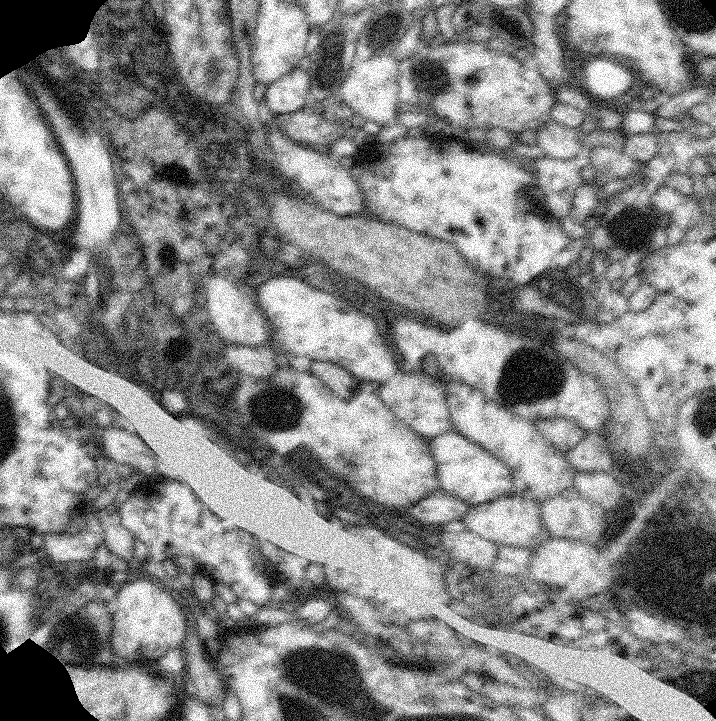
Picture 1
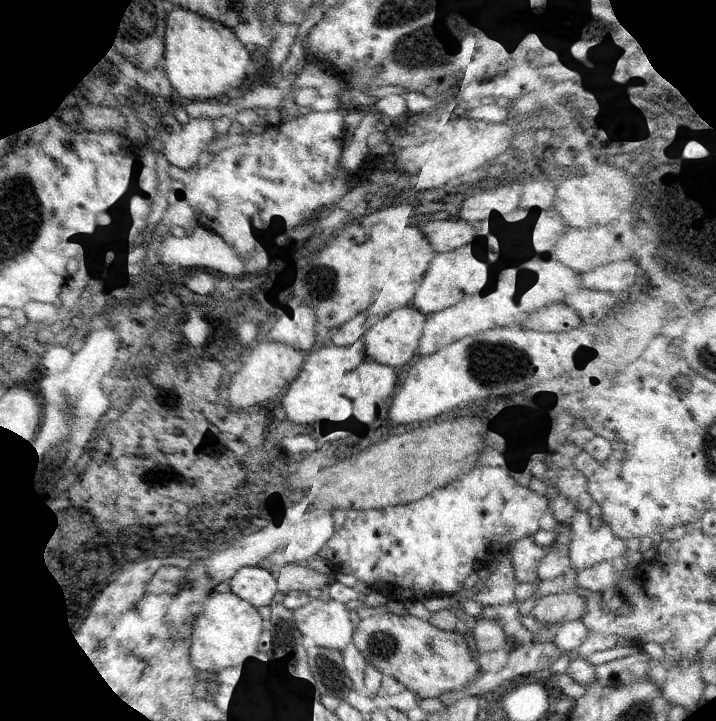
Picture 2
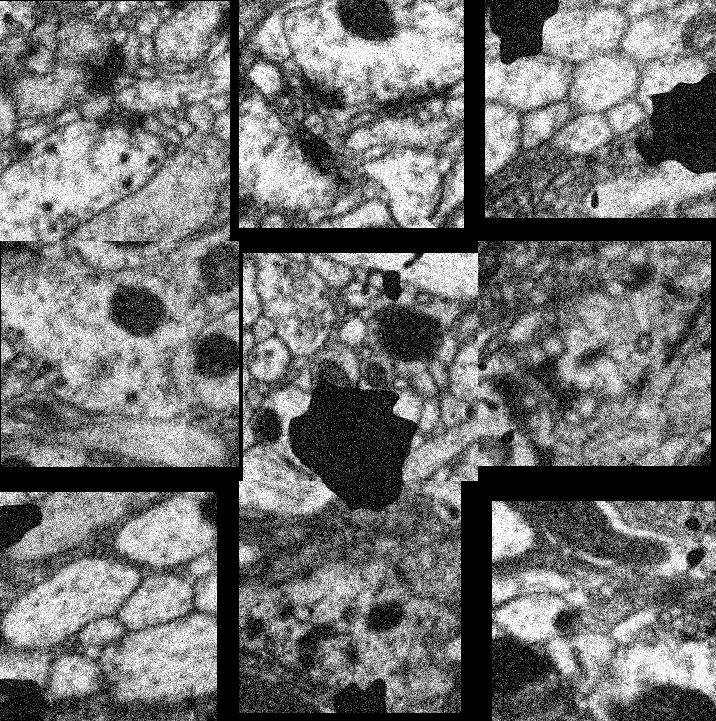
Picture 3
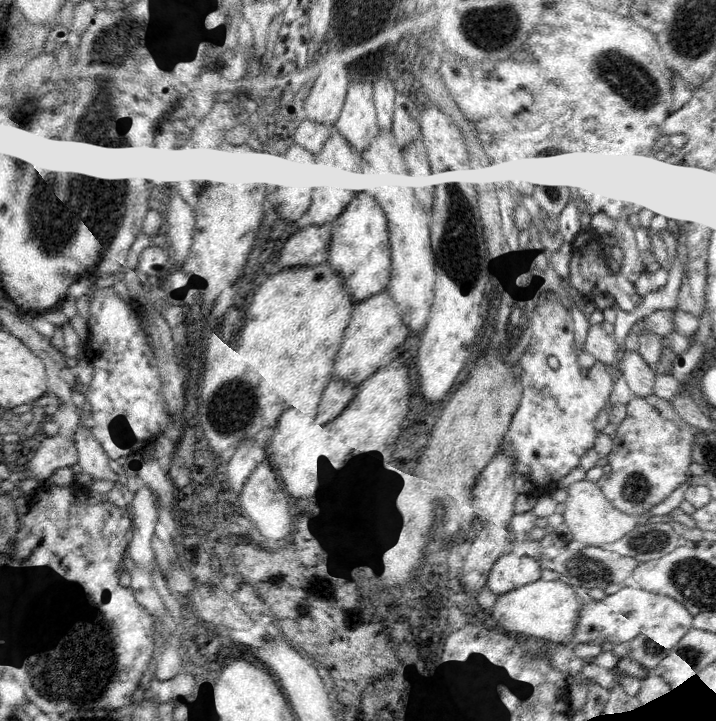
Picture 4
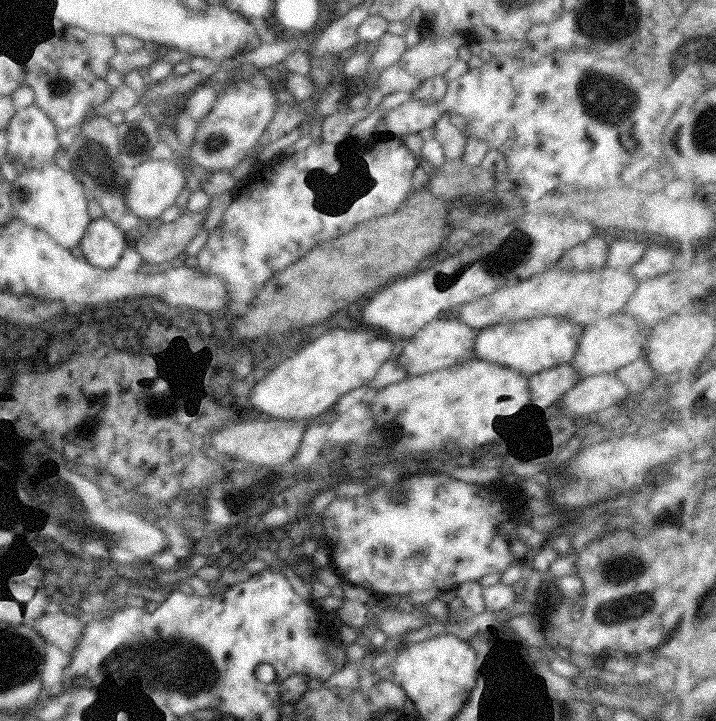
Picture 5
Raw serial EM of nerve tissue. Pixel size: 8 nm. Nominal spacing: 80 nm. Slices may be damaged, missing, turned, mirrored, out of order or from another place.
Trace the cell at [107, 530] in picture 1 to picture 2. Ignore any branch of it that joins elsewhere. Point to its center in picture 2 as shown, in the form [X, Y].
[180, 150]

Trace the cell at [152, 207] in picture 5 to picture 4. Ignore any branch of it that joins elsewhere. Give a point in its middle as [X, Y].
[594, 523]

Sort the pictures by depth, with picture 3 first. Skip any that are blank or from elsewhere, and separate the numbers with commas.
3, 5, 2, 1, 4

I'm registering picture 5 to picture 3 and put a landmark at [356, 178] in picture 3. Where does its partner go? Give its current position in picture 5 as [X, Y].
[371, 651]

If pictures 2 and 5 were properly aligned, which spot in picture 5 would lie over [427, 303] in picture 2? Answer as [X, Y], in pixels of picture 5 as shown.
[481, 347]

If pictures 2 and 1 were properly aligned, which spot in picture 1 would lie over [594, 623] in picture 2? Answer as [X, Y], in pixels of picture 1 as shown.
[667, 158]

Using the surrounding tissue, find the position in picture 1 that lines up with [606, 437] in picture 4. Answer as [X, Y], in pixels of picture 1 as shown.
[465, 134]

